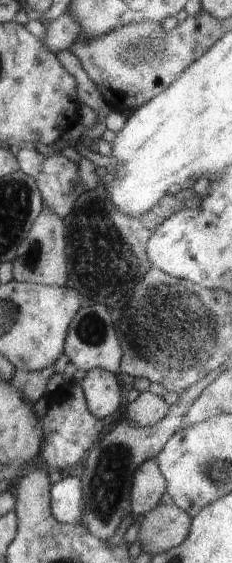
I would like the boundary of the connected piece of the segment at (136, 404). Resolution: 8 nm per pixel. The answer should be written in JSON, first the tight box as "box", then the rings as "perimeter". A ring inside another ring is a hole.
{"box":[126,391,169,427],"perimeter":[[[150,391],[140,392],[137,398],[126,405],[126,415],[140,427],[156,425],[169,410],[163,396]]]}

